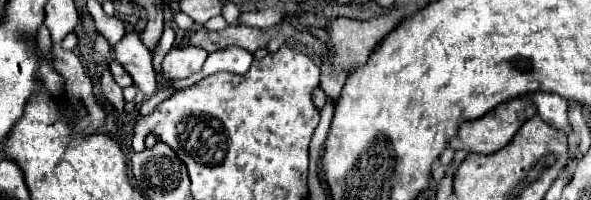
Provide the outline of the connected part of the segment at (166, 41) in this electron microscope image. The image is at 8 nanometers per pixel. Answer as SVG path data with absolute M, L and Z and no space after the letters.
M165 25L158 47L156 48L157 52L154 53L153 55L153 66L156 73L160 73L161 63L165 55L173 47L174 40L175 40L175 33L173 29Z

